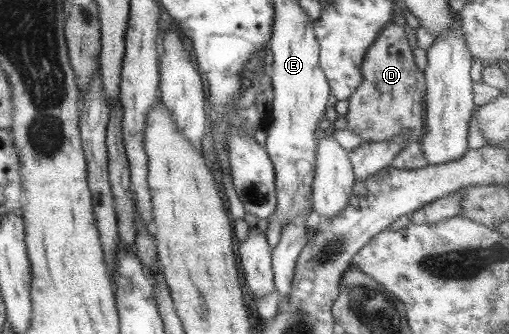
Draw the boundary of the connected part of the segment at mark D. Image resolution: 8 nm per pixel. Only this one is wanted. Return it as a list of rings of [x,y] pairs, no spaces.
[[[388,21],[366,49],[360,63],[362,80],[348,97],[346,130],[358,135],[362,142],[378,144],[387,139],[403,137],[404,147],[416,142],[422,129],[422,97],[425,97],[423,73],[416,68],[412,52],[401,25]]]

